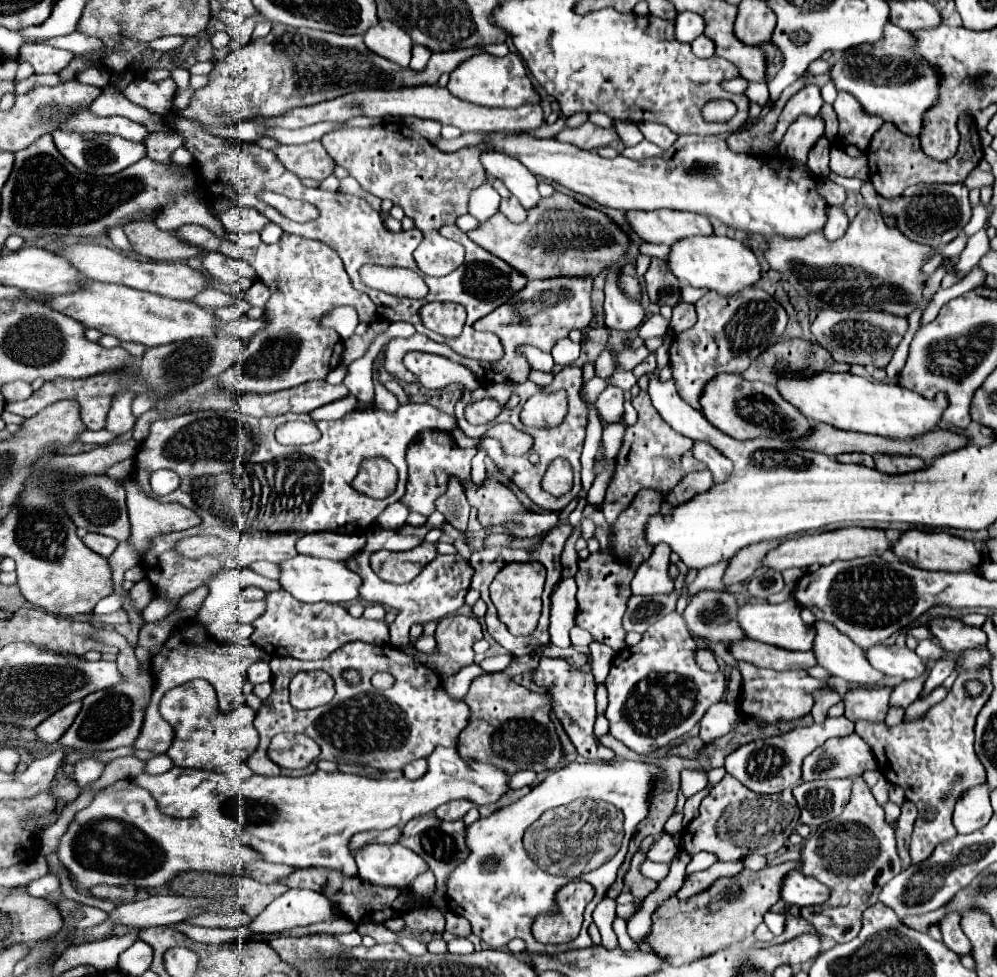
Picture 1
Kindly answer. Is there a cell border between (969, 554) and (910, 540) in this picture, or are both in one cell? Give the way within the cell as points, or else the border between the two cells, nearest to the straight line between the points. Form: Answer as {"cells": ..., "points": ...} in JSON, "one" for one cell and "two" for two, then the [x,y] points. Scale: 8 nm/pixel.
{"cells":"one","points":[[940,544]]}

